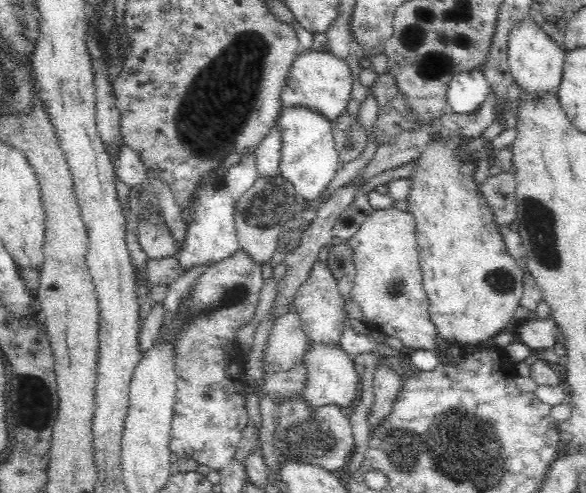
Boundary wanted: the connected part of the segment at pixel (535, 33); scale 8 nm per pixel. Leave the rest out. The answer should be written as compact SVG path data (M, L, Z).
M524 17L513 25L509 36L508 63L514 83L521 93L529 96L543 96L544 92L552 96L558 95L564 72L566 53L546 34L530 17Z

